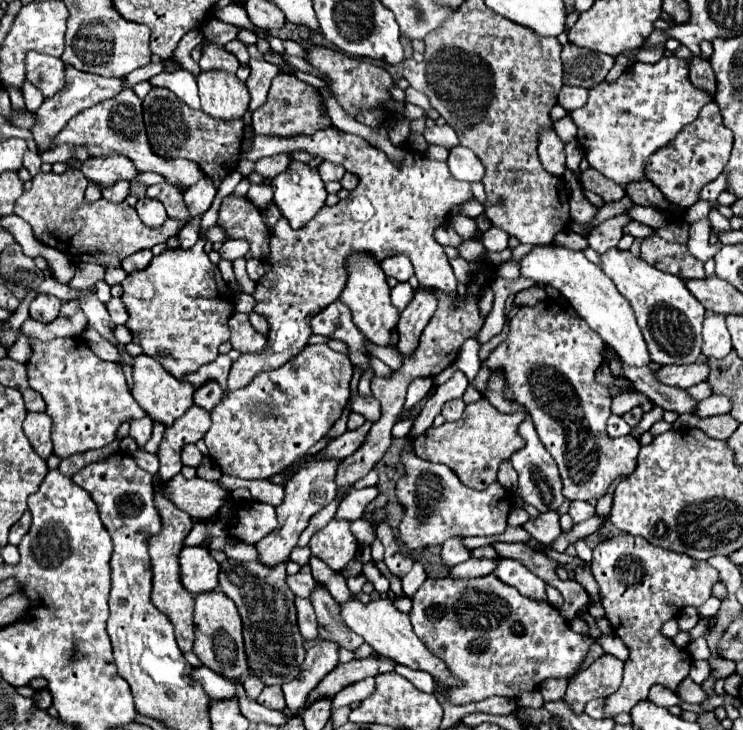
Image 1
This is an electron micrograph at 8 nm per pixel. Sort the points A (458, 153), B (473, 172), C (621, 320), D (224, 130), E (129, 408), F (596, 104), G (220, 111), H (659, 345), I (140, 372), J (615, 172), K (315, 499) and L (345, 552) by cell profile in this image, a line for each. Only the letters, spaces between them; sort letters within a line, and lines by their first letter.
A B
C
D
E
F J
G
H
I
K
L

